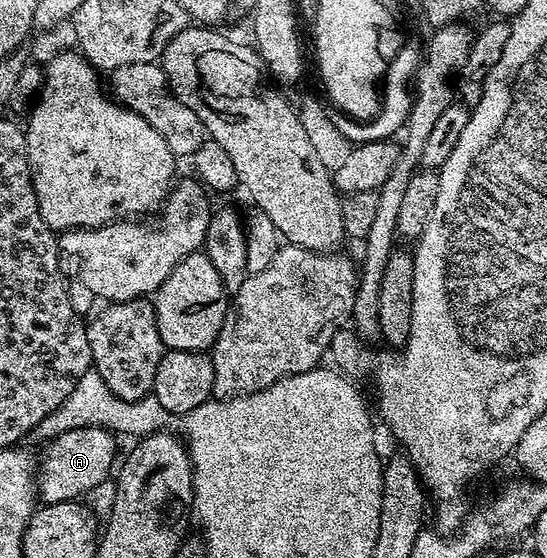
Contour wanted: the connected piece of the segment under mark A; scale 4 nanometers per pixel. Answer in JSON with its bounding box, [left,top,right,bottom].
[37,428,116,504]

